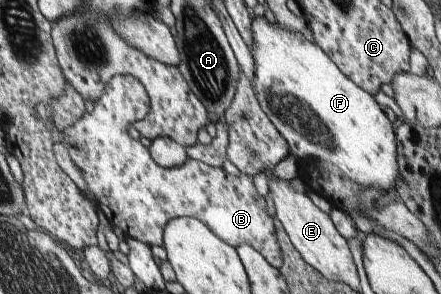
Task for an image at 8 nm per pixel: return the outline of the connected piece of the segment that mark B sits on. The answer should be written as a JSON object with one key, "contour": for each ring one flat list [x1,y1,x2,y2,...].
{"contour":[[115,76,106,85,104,95,95,102,93,113,86,112,79,122,62,131,61,142,67,147,75,165,81,170,89,189,95,194,97,203,111,226,119,227,126,237,142,241,152,247,164,244,164,229,169,220,183,216,197,218,230,246,237,249,240,245,247,244,259,250,269,265,281,269,284,265,284,257,273,221,275,215,268,213,264,198,257,194,253,184,253,174,244,172,239,177,234,174,229,175,222,167,216,168,192,158,181,165,165,168,154,161,149,146,129,136,127,128,131,123,148,116,150,103,145,86,137,78]]}

